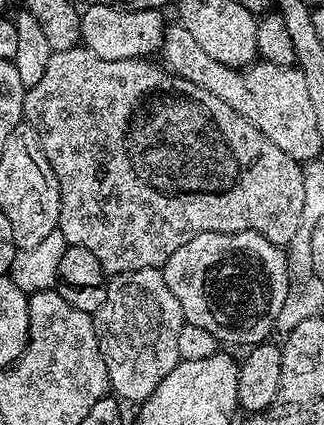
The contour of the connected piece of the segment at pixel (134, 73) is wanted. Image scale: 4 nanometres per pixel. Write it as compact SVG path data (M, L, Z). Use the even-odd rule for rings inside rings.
M83 45L64 51L52 51L49 57L49 65L45 65L45 73L37 85L26 88L23 96L23 118L37 133L39 148L43 156L49 161L53 173L57 177L57 185L61 193L61 213L59 214L59 230L65 237L68 245L89 249L97 261L101 261L104 271L108 276L126 275L128 271L137 269L149 269L150 267L162 268L163 264L185 245L185 241L193 241L201 233L241 233L242 231L256 231L261 233L269 241L277 246L286 248L292 240L297 225L300 224L300 210L304 208L303 168L297 165L296 160L289 157L269 137L261 133L248 119L241 117L221 97L213 97L208 89L201 89L201 85L193 85L191 81L185 81L179 75L174 75L166 66L158 65L150 58L138 58L127 60L102 60L93 52L88 51ZM97 115L115 115L115 125L107 123L107 119L101 119ZM85 129L95 129L87 137ZM127 133L127 147L121 143L121 137Z

